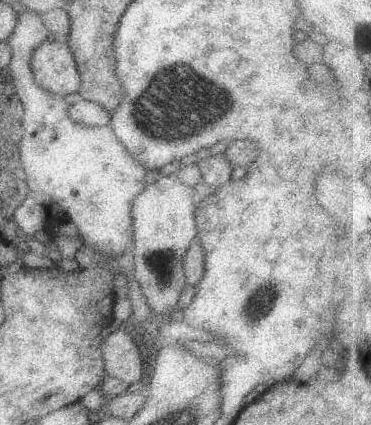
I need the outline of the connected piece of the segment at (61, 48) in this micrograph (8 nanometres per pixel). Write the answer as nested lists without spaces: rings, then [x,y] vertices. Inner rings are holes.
[[[46,39],[40,42],[31,51],[30,69],[36,84],[54,95],[64,98],[66,94],[78,92],[79,90],[80,76],[73,60],[73,54],[66,42],[60,40],[48,42]]]

